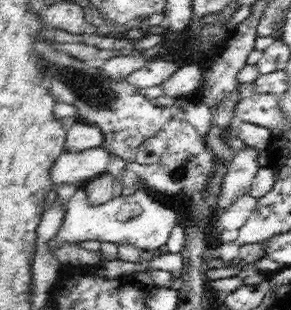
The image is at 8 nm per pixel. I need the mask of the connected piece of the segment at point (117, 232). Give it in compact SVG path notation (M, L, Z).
M82 187L78 188L67 204L65 219L58 231L57 238L72 242L85 240L99 240L100 242L114 242L122 246L136 246L140 252L165 251L166 242L170 238L170 231L177 222L177 214L173 209L152 199L147 187L140 188L130 196L119 195L104 204L90 206L86 203L86 193Z

